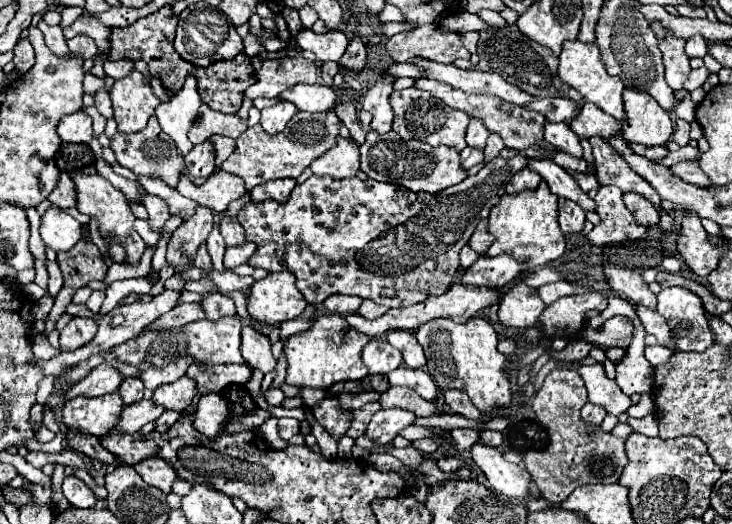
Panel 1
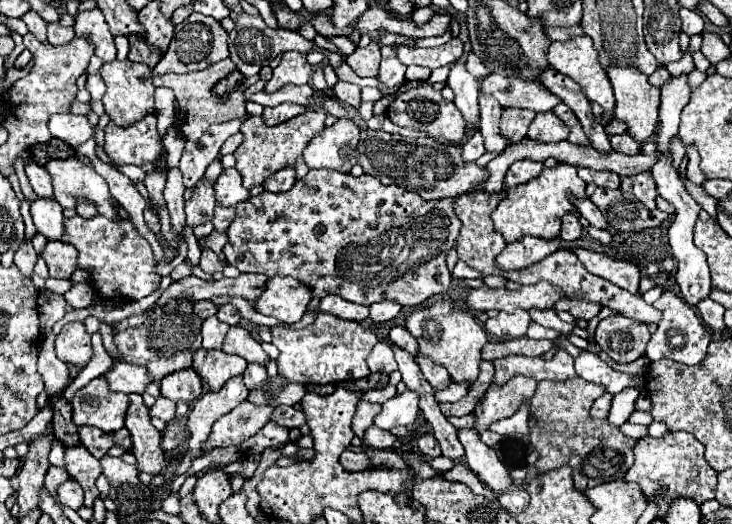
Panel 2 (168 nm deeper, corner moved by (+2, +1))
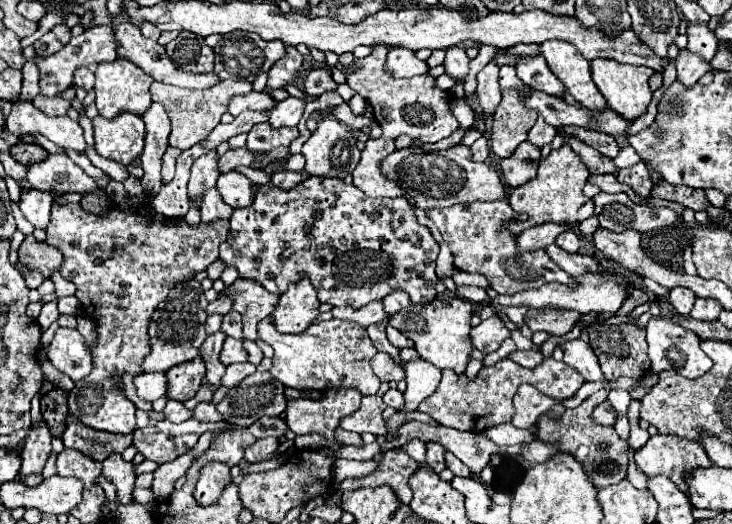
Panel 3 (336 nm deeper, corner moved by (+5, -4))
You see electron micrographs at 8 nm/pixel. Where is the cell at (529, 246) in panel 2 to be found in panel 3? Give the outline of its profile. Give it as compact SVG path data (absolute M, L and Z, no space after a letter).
M545 224L545 226L535 226L525 230L523 234L517 236L517 250L519 254L525 252L535 252L535 250L545 250L549 244L555 242L555 238L567 230L567 226L559 226L559 224Z

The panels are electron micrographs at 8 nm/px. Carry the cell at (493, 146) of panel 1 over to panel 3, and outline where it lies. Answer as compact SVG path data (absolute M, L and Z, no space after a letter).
M491 60L479 74L477 74L477 98L479 106L483 108L483 114L493 114L501 102L501 92L499 92L499 66Z

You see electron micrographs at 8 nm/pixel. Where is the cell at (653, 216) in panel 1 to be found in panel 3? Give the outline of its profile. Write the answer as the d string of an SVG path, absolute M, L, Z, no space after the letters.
M643 162L631 168L623 168L617 172L617 180L625 186L629 186L641 200L647 200L653 190L653 182L649 180L649 170Z

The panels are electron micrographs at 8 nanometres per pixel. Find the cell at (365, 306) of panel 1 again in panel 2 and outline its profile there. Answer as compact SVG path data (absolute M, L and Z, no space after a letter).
M378 301L374 305L370 305L370 319L374 323L384 323L394 319L400 313L402 305L398 305L398 301Z

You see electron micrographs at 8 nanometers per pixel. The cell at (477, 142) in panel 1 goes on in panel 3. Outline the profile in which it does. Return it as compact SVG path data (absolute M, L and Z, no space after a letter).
M457 46L449 48L443 66L445 66L445 74L451 76L457 84L465 82L465 78L469 74L469 58L463 48L457 48Z

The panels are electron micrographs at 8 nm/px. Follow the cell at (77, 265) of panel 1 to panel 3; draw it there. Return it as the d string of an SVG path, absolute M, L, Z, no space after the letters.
M25 236L19 248L19 262L31 270L39 270L45 278L51 278L51 274L61 268L63 254L45 242L35 242L33 236Z

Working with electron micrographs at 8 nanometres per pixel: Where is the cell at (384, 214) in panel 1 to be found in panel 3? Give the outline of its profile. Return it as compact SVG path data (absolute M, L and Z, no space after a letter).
M309 176L307 180L303 180L299 186L291 188L291 190L279 190L271 184L265 184L259 188L259 192L255 194L255 200L251 206L247 208L239 208L239 210L233 210L231 214L231 230L227 234L227 240L223 242L221 246L221 260L225 262L225 266L233 266L237 268L239 276L243 278L251 278L259 284L263 284L269 292L273 294L283 294L287 290L289 284L295 284L303 278L309 278L313 288L317 290L317 296L321 302L329 302L331 306L351 306L351 308L361 308L361 306L367 306L369 302L377 302L377 300L383 300L385 296L389 296L391 292L395 290L405 290L411 298L413 304L427 304L431 302L435 296L437 296L437 274L435 274L435 260L437 260L437 254L439 254L439 242L433 238L431 230L423 224L417 222L417 216L415 216L415 208L407 202L407 198L403 196L395 196L395 198L369 198L367 194L363 194L357 186L353 184L345 184L343 180L339 178L323 178L323 176Z

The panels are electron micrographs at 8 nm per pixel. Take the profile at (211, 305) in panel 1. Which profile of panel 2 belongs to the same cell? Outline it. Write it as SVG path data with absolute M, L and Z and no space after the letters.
M222 305L220 307L220 311L218 311L218 319L220 321L224 321L224 323L228 323L228 325L238 325L240 323L240 313L238 313L238 309L234 307L234 305Z

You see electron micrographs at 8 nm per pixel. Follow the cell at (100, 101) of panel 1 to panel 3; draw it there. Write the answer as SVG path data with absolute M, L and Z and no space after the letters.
M79 68L79 70L75 70L75 86L85 88L87 92L91 92L93 86L95 86L95 74L93 74L89 68Z

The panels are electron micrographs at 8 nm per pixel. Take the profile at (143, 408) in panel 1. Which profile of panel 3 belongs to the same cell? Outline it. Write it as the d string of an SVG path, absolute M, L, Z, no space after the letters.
M167 400L167 406L163 408L163 416L169 422L183 422L183 420L189 420L191 418L191 410L187 410L177 400Z

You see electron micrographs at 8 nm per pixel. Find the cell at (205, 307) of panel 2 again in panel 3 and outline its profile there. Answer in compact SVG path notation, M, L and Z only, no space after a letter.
M221 296L221 298L217 298L215 302L209 302L209 306L207 306L207 314L209 316L213 316L213 314L227 314L231 310L231 302L229 302L229 298L227 296Z

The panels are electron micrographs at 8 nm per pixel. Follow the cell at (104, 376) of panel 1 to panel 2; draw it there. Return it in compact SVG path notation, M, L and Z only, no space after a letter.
M118 361L112 365L112 369L104 375L110 383L110 391L122 391L122 393L138 393L142 395L154 379L150 379L150 373L146 367L132 365Z

